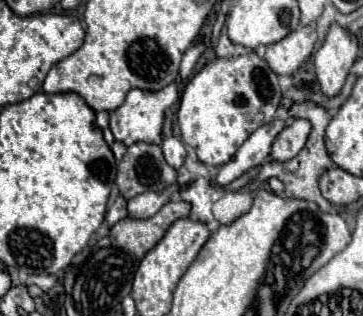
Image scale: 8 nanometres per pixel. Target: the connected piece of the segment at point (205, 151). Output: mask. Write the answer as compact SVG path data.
M254 51L240 55L240 57L216 57L210 63L206 63L186 85L182 97L180 97L180 109L178 109L178 127L182 133L182 141L190 145L198 159L204 165L222 165L232 155L236 149L262 125L270 123L276 115L276 109L280 105L282 91L278 85L278 75L268 67L264 59L260 59Z

